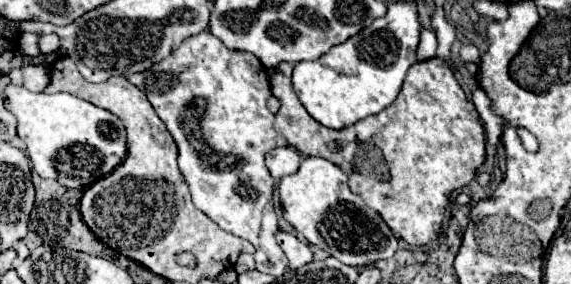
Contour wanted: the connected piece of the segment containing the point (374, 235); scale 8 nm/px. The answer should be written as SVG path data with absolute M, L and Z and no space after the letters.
M305 157L299 171L279 181L279 199L283 217L305 239L327 251L351 267L367 267L381 259L391 259L397 251L397 239L383 219L369 209L359 195L353 195L347 185L347 175L331 161L321 157Z

